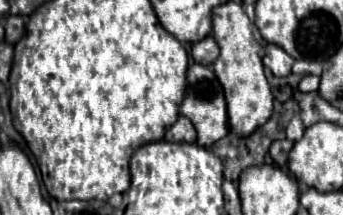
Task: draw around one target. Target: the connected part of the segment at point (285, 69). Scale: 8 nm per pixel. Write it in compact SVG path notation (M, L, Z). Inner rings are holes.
M266 45L262 63L264 63L264 67L268 67L276 77L286 77L286 75L290 75L290 71L292 71L294 59L292 59L286 51L282 51L282 47L278 47L278 45Z

